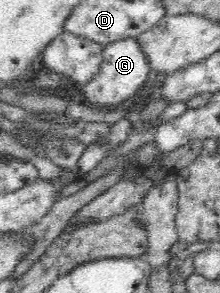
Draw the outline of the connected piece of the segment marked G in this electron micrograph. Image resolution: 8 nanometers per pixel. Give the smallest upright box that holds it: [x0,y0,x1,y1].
[80,37,150,108]

